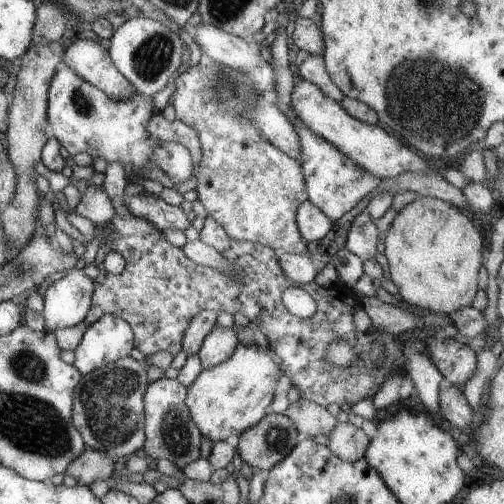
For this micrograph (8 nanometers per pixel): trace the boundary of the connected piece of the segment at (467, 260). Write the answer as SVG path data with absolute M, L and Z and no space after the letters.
M418 197L404 206L384 236L384 254L398 294L426 313L447 316L472 304L478 290L484 233L484 228L471 215L448 201Z

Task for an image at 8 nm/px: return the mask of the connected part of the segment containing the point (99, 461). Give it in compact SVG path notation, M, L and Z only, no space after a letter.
M86 448L75 458L65 473L72 475L80 484L90 486L98 478L108 481L114 471L113 464L114 460L109 454Z

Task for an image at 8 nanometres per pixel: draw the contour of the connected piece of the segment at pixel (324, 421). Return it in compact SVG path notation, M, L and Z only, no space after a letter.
M300 398L290 403L284 413L294 423L297 431L308 434L309 438L319 434L329 435L339 423L336 416L331 414L326 407L308 399Z

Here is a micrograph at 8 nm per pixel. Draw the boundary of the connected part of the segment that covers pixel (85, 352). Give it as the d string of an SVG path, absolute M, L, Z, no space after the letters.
M104 315L86 329L81 343L73 350L73 365L81 375L87 375L118 359L130 357L133 344L129 324L120 317Z

